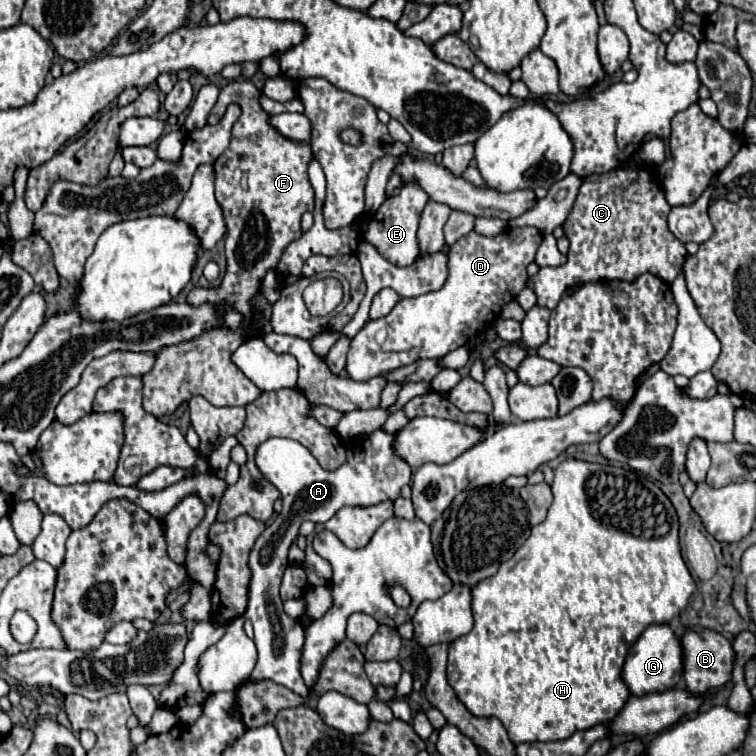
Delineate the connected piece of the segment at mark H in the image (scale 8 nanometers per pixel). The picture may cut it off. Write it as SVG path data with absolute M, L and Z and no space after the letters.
M565 459L553 479L553 505L549 507L549 513L543 523L535 525L531 529L529 539L517 549L517 553L501 563L501 569L489 577L489 581L481 581L477 587L473 587L473 617L475 625L467 635L457 637L449 645L449 663L447 663L447 681L455 689L457 697L465 703L465 707L475 717L497 717L513 743L537 743L537 741L559 741L571 737L575 731L587 731L599 723L609 723L617 717L617 713L625 707L627 699L631 697L629 687L625 685L621 671L627 657L629 647L637 641L637 637L653 623L669 623L673 617L677 617L689 597L695 591L695 581L681 557L679 549L679 523L677 513L671 505L671 501L663 495L659 485L655 485L653 479L649 479L643 473L637 473L633 469L621 469L621 467L609 467L609 465L597 465L587 463L579 459Z

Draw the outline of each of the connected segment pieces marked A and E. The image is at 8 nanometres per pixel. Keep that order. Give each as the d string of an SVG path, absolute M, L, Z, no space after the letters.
M383 429L365 435L349 445L347 461L337 471L325 471L310 451L299 442L287 438L271 438L257 449L257 467L261 473L281 491L283 511L275 521L259 535L249 557L249 567L253 571L249 583L249 605L245 619L253 623L255 645L259 651L257 665L251 673L251 681L271 679L279 685L293 689L299 695L307 695L309 689L301 677L301 653L305 645L305 631L297 619L291 619L283 611L279 599L279 585L283 571L287 569L287 551L299 535L299 525L303 521L325 523L341 507L371 507L385 499L397 499L401 487L411 481L413 467L395 453L395 435Z
M403 185L401 193L397 197L387 197L375 215L371 217L363 215L365 217L363 239L369 241L387 261L401 267L411 265L421 253L419 241L417 241L417 229L419 229L419 219L427 201L429 197L419 185Z

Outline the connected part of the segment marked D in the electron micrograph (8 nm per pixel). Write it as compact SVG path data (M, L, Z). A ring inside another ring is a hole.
M515 227L495 237L471 231L455 241L449 247L449 277L439 291L401 299L387 317L369 321L351 339L345 367L349 377L367 381L419 359L439 359L487 331L499 319L503 305L525 287L527 265L535 259L541 239L543 235L535 227Z

